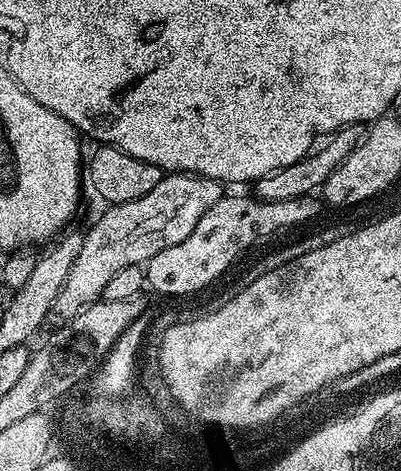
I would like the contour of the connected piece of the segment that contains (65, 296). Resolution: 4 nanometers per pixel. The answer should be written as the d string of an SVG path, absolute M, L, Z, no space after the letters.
M166 174L158 186L142 194L142 198L105 207L105 212L93 222L92 229L83 235L82 250L78 250L74 266L70 266L64 289L56 299L55 311L60 311L64 318L75 316L80 309L103 297L104 287L118 270L131 264L147 265L158 250L178 246L182 238L190 238L190 230L202 222L202 214L206 214L206 210L225 194L225 185L219 180L191 174Z

